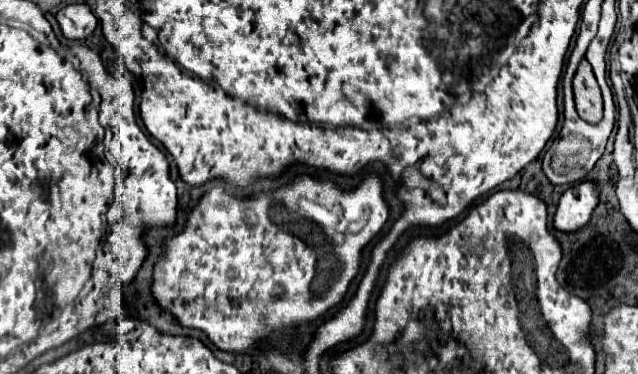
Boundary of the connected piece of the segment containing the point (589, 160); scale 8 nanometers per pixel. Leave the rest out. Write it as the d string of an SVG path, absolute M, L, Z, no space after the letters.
M605 61L605 81L603 81L603 87L600 87L603 101L605 101L605 115L599 123L591 125L587 121L583 121L577 111L575 111L575 105L571 105L571 95L567 93L565 97L565 107L563 107L563 125L561 125L561 131L559 131L559 137L551 143L549 151L543 155L543 173L547 175L547 179L553 183L553 185L575 185L579 181L585 179L585 175L593 169L593 165L599 161L599 157L603 155L605 151L605 145L607 145L607 139L611 135L611 129L613 129L613 123L615 123L615 105L613 105L613 92L607 83L607 70Z

